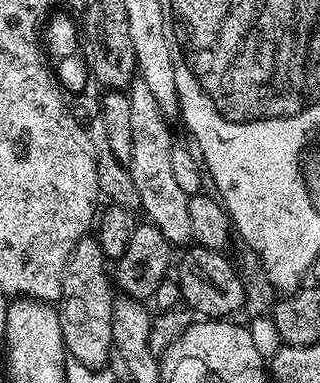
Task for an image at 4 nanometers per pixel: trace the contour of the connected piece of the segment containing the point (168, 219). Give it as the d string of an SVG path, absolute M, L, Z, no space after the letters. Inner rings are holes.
M135 81L128 90L132 104L132 160L128 169L139 193L138 206L147 214L149 221L165 238L171 247L185 247L192 239L192 220L188 217L188 200L191 195L176 184L176 176L172 176L172 147L175 139L170 139L171 126L160 112L160 104L156 104L152 92L148 92L148 84Z

